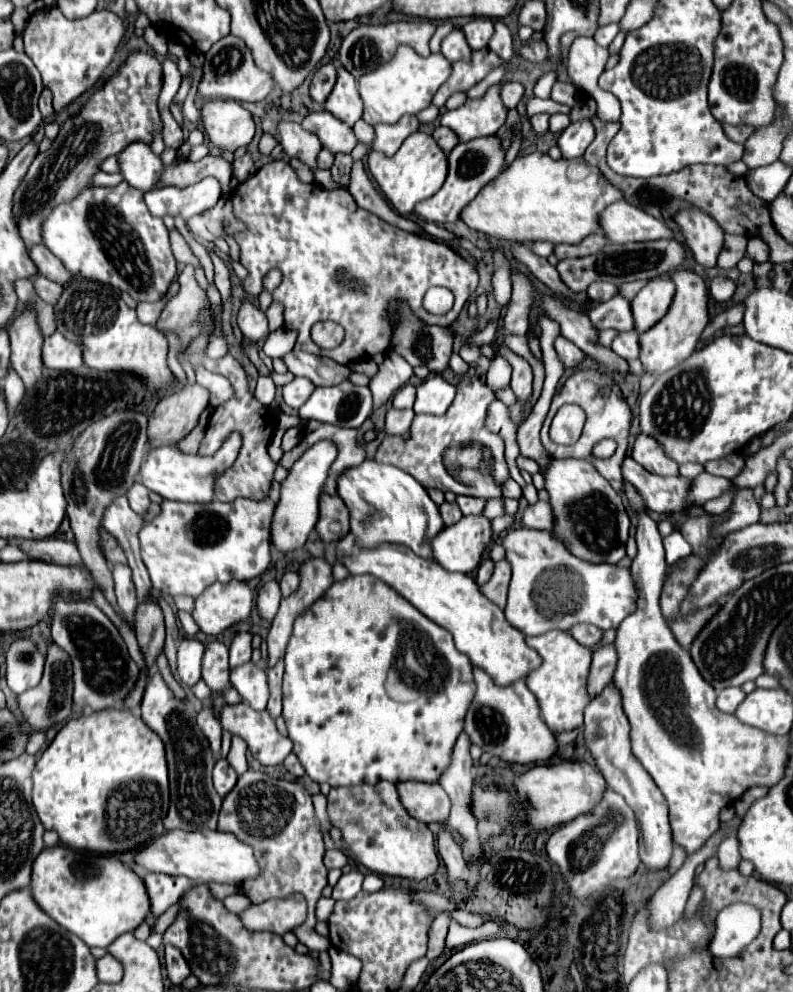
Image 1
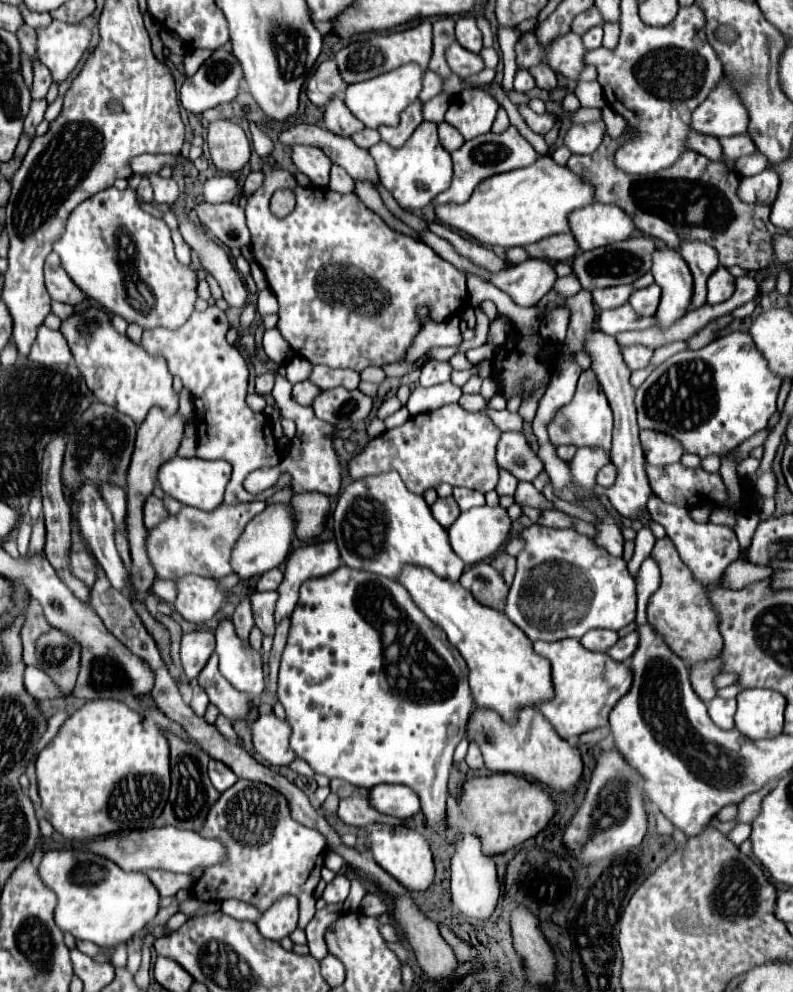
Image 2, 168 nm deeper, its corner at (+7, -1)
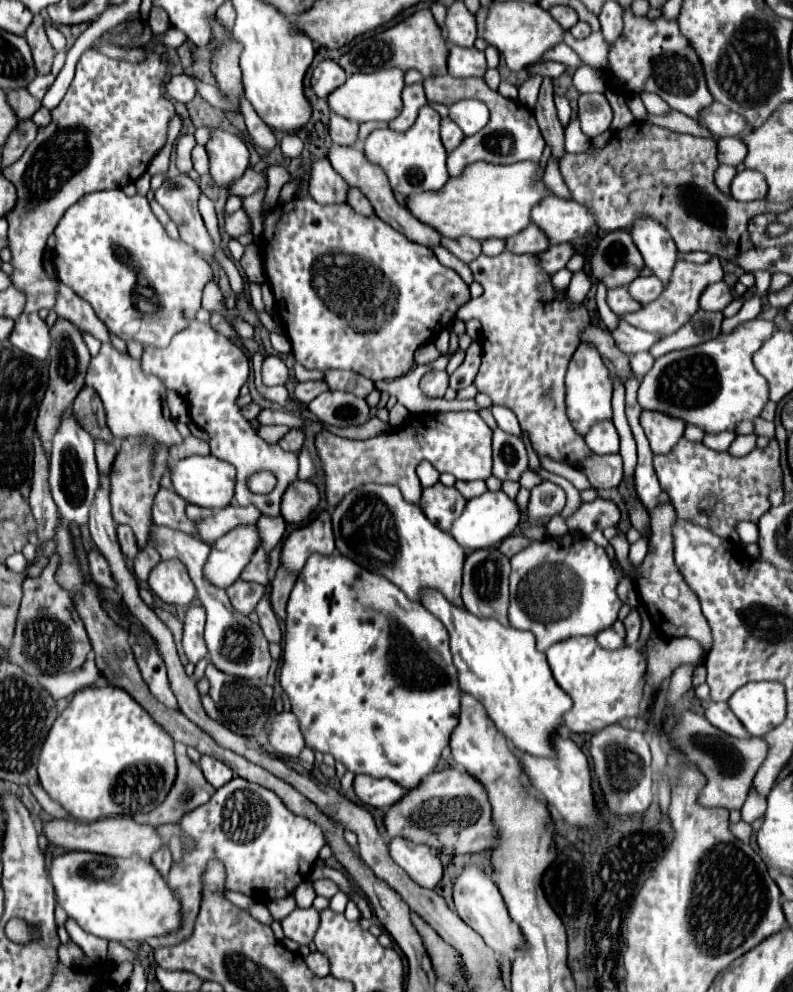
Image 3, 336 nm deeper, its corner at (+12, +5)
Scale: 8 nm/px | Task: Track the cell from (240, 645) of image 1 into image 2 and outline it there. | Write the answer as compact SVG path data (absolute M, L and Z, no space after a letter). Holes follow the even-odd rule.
M247 594L247 596L239 602L239 606L235 608L235 612L233 612L233 624L235 624L235 628L237 628L237 634L247 640L251 628L255 626L255 624L253 624L253 612L251 612L249 594Z

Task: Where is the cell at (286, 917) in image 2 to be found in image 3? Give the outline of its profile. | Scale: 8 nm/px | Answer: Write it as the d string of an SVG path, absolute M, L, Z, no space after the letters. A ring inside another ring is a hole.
M296 908L286 918L282 918L280 924L286 938L298 944L310 944L316 924L320 924L320 914L314 908Z

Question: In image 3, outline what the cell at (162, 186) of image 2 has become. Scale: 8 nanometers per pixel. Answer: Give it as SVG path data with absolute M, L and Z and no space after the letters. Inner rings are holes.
M180 174L176 178L164 180L164 184L156 192L156 200L168 212L168 216L176 222L180 238L186 244L190 244L198 254L216 262L216 256L214 256L216 244L208 234L196 206L198 194L200 194L198 184L190 176Z

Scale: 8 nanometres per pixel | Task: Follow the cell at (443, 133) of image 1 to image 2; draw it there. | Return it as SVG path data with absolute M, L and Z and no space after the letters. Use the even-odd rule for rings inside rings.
M441 122L439 124L439 140L441 140L441 146L447 150L447 152L453 152L457 148L461 148L461 134L457 128L449 126L447 122Z

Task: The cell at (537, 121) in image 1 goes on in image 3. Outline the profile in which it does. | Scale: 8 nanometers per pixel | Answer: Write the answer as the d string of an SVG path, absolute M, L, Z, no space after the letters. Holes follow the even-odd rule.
M532 76L530 80L526 80L526 82L518 88L518 102L520 102L520 104L524 104L524 106L528 106L528 108L534 108L534 106L536 106L540 80L542 80L542 76Z

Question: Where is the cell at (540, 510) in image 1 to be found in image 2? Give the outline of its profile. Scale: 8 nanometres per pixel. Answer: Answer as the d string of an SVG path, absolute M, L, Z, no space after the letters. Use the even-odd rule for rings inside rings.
M543 510L541 524L549 528L573 528L573 516L561 510Z

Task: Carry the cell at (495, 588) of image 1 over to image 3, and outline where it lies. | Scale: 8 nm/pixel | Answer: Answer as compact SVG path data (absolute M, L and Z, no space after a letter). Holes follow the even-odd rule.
M512 534L512 536L508 536L508 538L498 546L498 550L504 552L506 558L512 558L516 552L520 552L522 548L526 548L528 544L530 544L530 540L526 540L524 536L520 536L520 534Z

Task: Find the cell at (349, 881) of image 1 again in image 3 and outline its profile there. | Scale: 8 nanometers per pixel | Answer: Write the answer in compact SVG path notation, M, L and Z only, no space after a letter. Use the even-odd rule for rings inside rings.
M324 878L324 880L316 880L314 882L314 890L316 890L316 894L320 894L320 896L326 896L326 898L332 898L340 888L332 882L332 880L328 880L328 878Z

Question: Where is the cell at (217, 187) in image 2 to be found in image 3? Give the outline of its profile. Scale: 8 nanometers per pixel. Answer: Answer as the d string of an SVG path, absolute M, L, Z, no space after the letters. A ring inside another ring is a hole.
M248 168L248 170L244 172L242 178L234 180L234 182L230 184L228 194L234 194L234 196L240 196L240 198L246 198L246 196L250 196L252 192L256 192L256 190L262 188L262 186L266 186L266 176L262 176L260 172L254 172L252 168Z

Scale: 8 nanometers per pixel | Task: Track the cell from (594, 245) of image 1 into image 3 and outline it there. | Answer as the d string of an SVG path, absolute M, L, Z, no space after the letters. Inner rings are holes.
M530 224L528 228L524 228L524 232L510 236L506 240L506 248L514 254L538 254L550 248L550 240L544 232L540 232L536 224Z

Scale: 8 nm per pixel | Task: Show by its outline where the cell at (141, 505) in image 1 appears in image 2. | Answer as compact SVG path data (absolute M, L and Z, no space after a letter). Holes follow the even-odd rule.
M155 496L147 498L147 502L145 502L145 526L151 530L153 526L157 526L157 522L163 522L165 518L169 518L169 512L163 506L163 500L155 498Z

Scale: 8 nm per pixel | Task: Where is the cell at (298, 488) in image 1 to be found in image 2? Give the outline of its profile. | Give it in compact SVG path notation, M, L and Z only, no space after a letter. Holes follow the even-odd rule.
M275 504L275 506L267 506L267 510L263 510L257 518L253 518L237 546L233 546L233 558L231 558L231 566L233 566L233 574L237 574L241 580L249 580L257 574L263 574L271 568L277 568L289 554L289 548L291 548L291 538L293 538L293 514L291 514L291 506L281 506L281 504Z

